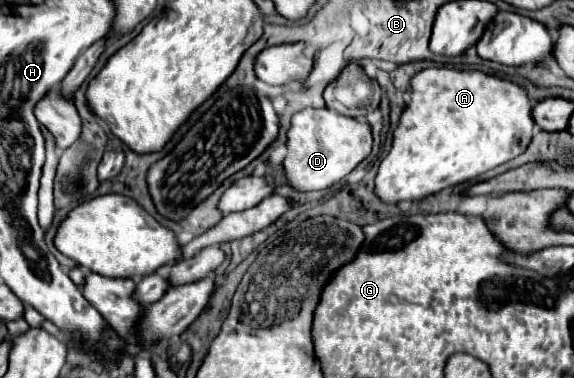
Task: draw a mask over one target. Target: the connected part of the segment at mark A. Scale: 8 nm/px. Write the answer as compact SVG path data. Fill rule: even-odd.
M426 68L418 72L410 84L412 90L394 132L392 150L382 160L376 176L376 194L384 202L420 200L442 188L470 182L480 174L520 156L536 132L536 122L532 118L532 106L536 102L528 96L528 90L516 82L480 70Z

